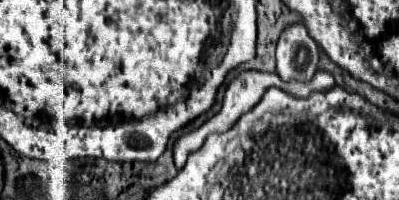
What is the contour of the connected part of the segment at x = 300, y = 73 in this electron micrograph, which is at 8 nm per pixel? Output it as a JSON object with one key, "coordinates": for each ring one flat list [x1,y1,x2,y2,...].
{"coordinates":[[301,21,287,25,277,39,277,73,281,79,309,81,317,71,319,49]]}

